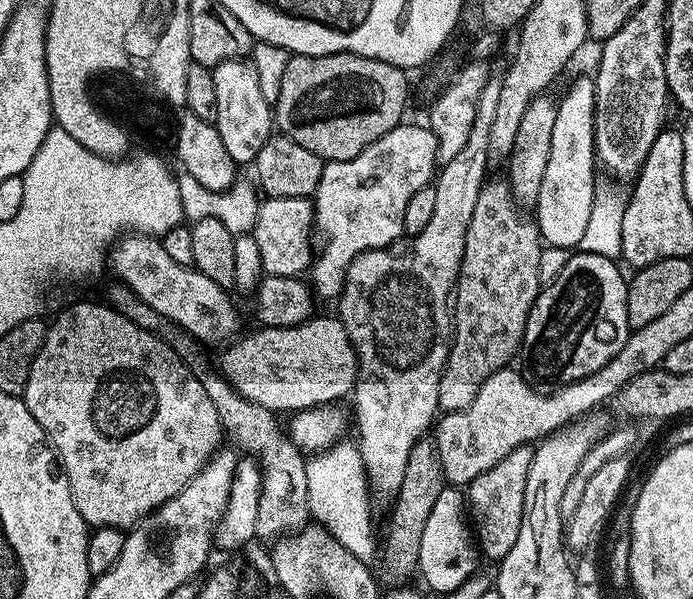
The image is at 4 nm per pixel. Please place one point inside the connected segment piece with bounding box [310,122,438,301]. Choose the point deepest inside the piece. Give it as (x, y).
(359, 202)

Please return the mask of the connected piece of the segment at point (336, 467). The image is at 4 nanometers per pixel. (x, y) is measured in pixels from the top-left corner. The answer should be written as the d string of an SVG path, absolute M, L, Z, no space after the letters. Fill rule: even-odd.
M348 438L341 439L323 452L315 453L306 463L306 490L311 519L321 525L354 558L365 562L377 555L378 546L370 538L370 489L364 475L360 449Z

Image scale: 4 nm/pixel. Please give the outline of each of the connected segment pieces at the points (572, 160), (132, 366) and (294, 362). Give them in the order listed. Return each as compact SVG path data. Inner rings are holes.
M591 75L580 76L568 88L564 97L559 97L554 118L554 135L550 138L552 160L546 162L546 174L542 177L542 190L538 193L538 202L534 209L534 219L540 229L540 239L552 248L575 249L586 234L586 225L590 222L590 210L598 187L596 172L596 81Z
M84 300L81 304L72 304L65 312L57 314L56 321L48 324L46 338L30 366L30 378L26 378L26 390L22 399L30 414L34 414L38 426L42 426L42 430L48 435L48 443L58 457L64 477L68 479L70 494L74 498L74 506L78 506L78 514L82 514L84 523L93 529L131 529L141 518L149 516L154 509L183 490L204 469L205 462L222 444L222 429L218 410L214 410L214 402L210 402L206 390L202 390L202 382L198 382L193 372L181 362L168 341L161 340L153 332L142 330L142 326L130 322L130 318L118 314L104 302L91 304Z
M319 316L289 328L260 326L249 336L233 339L220 356L220 375L242 398L277 414L340 402L356 386L356 351L339 318Z

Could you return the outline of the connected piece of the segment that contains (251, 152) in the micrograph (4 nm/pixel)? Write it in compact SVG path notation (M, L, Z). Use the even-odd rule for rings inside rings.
M251 59L222 62L212 69L215 93L218 94L218 114L215 126L222 134L222 142L230 158L238 166L251 165L268 137L274 132L274 112L262 98L258 87L258 70L254 70Z

